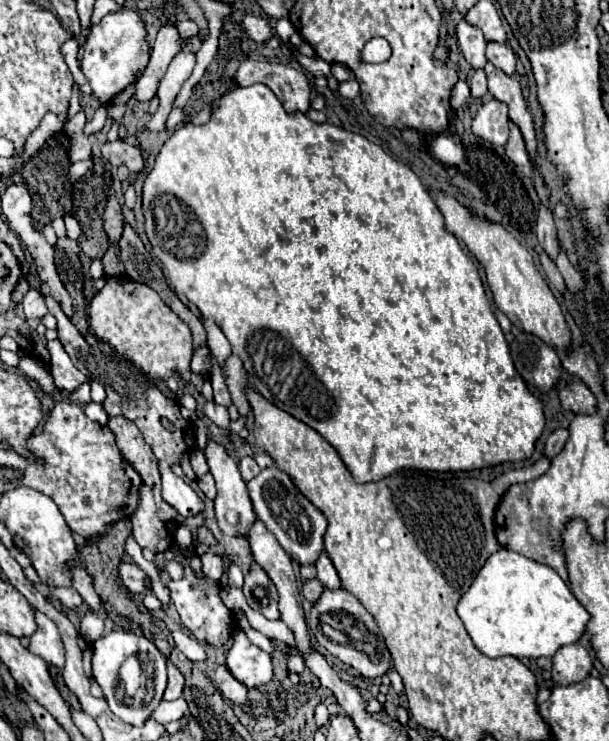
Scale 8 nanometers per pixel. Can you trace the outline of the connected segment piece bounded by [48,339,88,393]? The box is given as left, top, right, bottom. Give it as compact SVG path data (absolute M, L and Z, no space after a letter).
M48 341L48 351L50 351L50 373L54 377L54 385L60 391L76 391L84 381L88 381L88 377L84 373L80 373L74 363L70 361L68 353L64 351L62 343L56 341Z

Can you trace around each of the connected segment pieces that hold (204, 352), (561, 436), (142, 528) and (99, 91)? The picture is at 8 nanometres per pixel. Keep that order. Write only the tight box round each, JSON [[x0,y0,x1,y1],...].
[[192,347,210,375],[546,429,568,457],[134,485,172,551],[82,5,148,103]]

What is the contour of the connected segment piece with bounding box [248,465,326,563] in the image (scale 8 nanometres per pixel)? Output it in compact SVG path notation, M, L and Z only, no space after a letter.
M278 467L262 469L260 475L256 475L248 483L248 495L252 499L252 505L256 509L258 519L266 523L266 527L276 535L278 543L284 547L286 553L298 563L314 563L324 549L322 537L326 533L326 519L324 515L296 489L292 479L280 471Z

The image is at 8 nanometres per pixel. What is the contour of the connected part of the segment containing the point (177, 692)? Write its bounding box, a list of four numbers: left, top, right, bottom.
[164,663,184,701]

